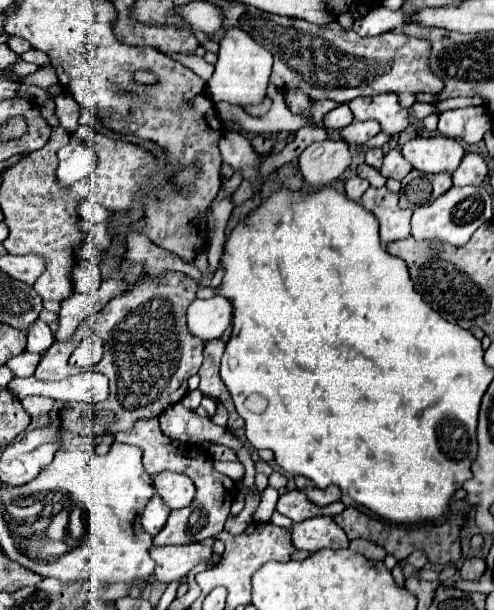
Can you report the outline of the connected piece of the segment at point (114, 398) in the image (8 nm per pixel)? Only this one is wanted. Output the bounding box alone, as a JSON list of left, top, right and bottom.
[91,264,203,434]

